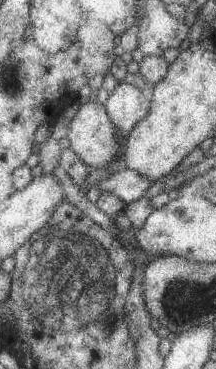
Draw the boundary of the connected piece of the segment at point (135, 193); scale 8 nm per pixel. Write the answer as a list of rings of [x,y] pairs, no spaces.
[[[129,168],[115,172],[109,178],[99,181],[100,191],[108,191],[117,194],[124,203],[129,203],[143,198],[147,189],[153,185],[154,181],[138,174],[137,171]]]

